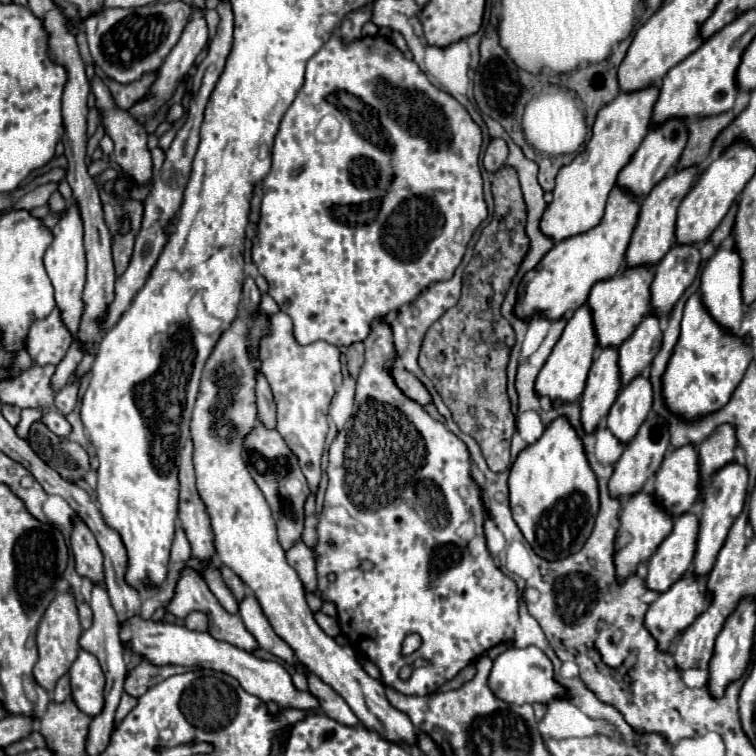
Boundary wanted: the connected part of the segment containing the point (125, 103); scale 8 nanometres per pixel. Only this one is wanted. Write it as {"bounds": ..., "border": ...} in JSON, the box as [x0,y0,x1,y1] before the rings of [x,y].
{"bounds":[106,72,158,110],"border":[[[146,72],[146,74],[142,74],[140,80],[130,82],[130,84],[118,84],[114,80],[106,80],[106,84],[110,86],[110,90],[112,90],[114,100],[118,102],[118,106],[122,106],[126,110],[134,102],[138,102],[150,90],[150,86],[154,84],[156,76],[158,76],[158,72]]]}

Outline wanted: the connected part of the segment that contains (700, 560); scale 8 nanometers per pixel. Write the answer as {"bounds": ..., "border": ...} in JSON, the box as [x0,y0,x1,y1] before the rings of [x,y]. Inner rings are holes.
{"bounds":[694,462,748,578],"border":[[[736,462],[720,468],[710,486],[706,488],[704,492],[704,522],[700,518],[700,534],[698,534],[698,546],[696,546],[696,556],[694,556],[694,576],[702,578],[702,576],[708,576],[714,562],[716,562],[716,556],[728,536],[728,530],[730,526],[734,524],[736,516],[742,512],[742,506],[744,506],[744,500],[746,500],[746,486],[748,486],[748,470],[744,466],[738,466]]]}

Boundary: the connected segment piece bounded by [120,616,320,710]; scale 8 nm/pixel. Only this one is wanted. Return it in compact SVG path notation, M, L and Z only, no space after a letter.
M138 616L138 618L130 618L130 622L122 624L120 638L126 646L132 648L132 652L142 654L146 660L154 662L156 666L164 666L164 664L202 666L202 668L210 668L210 670L230 674L232 678L236 678L242 684L242 688L248 694L262 698L262 702L276 702L280 708L316 710L320 706L320 702L314 694L310 694L308 690L298 690L292 684L290 674L276 660L262 660L262 658L254 656L252 652L240 650L228 642L214 640L208 632L194 632L194 630L188 630L186 626L142 620Z

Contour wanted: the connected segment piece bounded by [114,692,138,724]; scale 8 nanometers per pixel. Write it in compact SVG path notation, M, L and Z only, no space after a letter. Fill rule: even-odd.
M124 692L124 694L122 694L122 700L120 700L120 704L118 704L118 710L116 710L116 718L114 718L116 722L114 722L114 724L120 724L122 718L136 706L136 702L138 702L138 700L136 700L134 696L130 696L130 694Z

